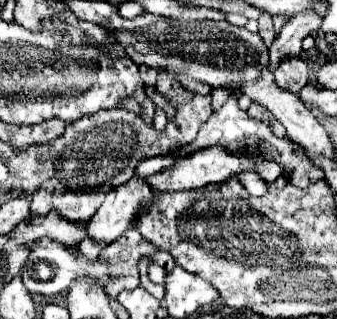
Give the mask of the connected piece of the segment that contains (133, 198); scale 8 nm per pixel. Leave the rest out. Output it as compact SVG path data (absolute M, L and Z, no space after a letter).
M134 175L128 183L114 187L94 217L86 221L88 237L106 247L132 227L132 221L138 217L142 205L152 199L154 191L148 187L146 179Z

